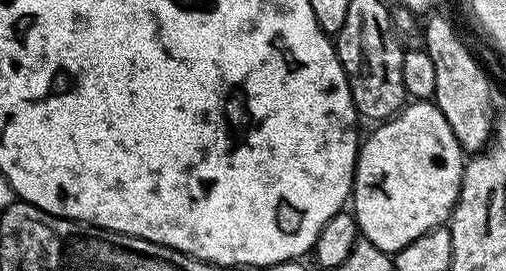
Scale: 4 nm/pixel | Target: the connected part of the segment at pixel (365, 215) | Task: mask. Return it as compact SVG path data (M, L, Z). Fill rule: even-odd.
M434 102L407 103L398 115L381 121L375 128L378 129L367 140L365 137L361 141L358 150L358 163L354 166L352 211L365 243L393 254L408 246L408 242L416 242L420 234L441 228L449 221L458 202L458 191L462 188L464 151Z

